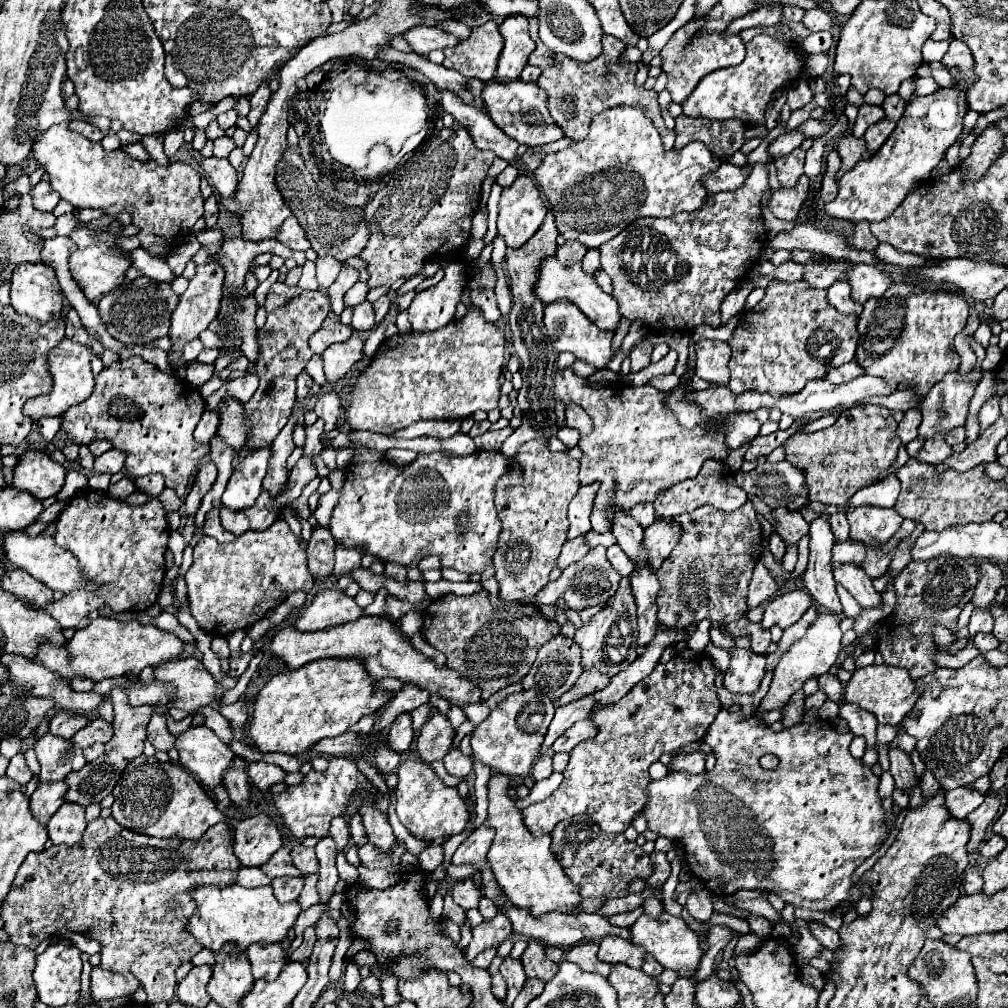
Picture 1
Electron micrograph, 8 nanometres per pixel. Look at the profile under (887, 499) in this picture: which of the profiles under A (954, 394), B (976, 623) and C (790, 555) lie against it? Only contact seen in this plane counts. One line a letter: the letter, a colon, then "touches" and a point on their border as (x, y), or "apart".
A: apart
B: apart
C: apart

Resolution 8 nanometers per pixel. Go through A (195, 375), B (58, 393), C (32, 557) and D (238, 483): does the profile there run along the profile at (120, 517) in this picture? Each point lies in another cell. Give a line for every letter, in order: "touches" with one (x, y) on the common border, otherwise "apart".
A: apart
B: apart
C: touches (75, 557)
D: apart

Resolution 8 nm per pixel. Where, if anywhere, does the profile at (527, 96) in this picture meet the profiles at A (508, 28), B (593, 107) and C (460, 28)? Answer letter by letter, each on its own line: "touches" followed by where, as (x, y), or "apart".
A: touches (505, 82)
B: touches (548, 108)
C: apart

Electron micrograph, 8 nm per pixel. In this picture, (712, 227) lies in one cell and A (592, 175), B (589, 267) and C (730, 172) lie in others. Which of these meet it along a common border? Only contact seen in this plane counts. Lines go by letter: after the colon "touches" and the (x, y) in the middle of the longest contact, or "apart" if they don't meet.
A: touches (655, 217)
B: touches (599, 257)
C: touches (738, 187)

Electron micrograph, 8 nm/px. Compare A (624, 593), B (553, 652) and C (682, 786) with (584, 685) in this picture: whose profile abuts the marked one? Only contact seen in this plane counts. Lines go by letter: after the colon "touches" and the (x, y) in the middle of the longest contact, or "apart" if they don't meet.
A: touches (598, 671)
B: touches (572, 686)
C: apart

